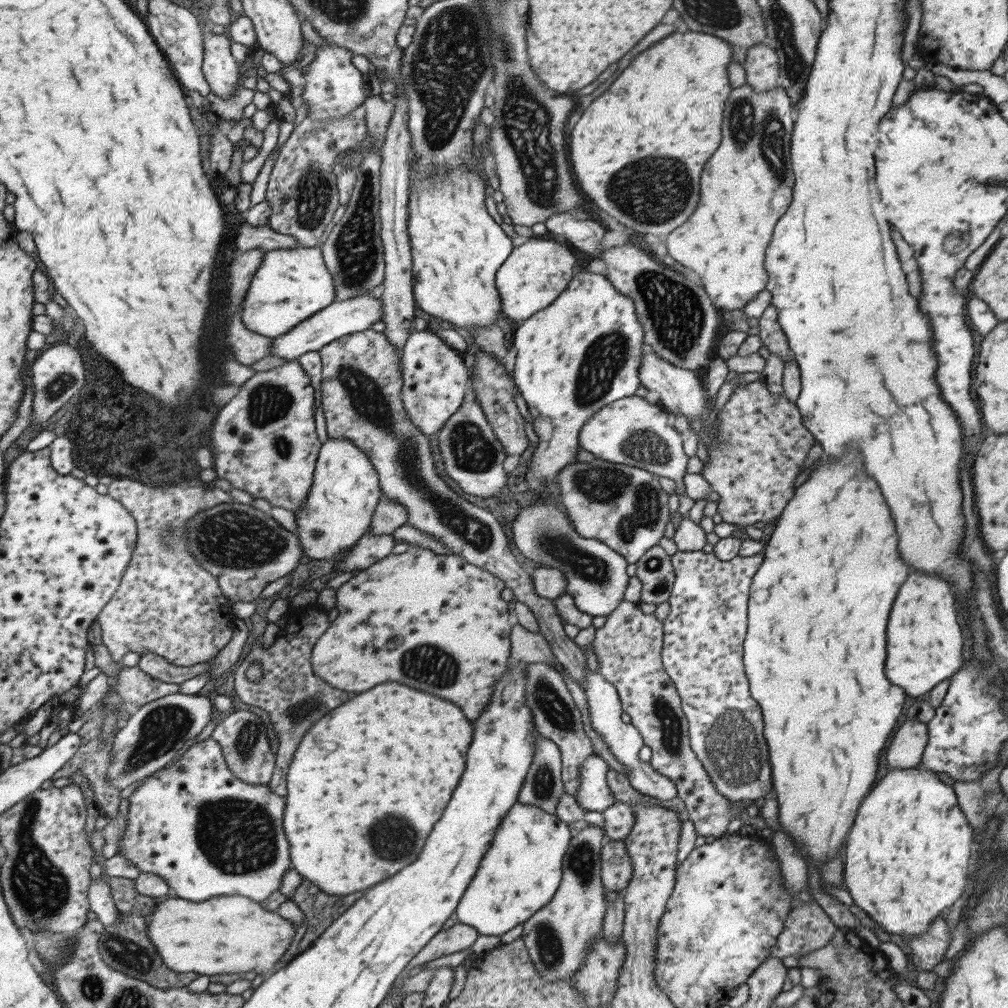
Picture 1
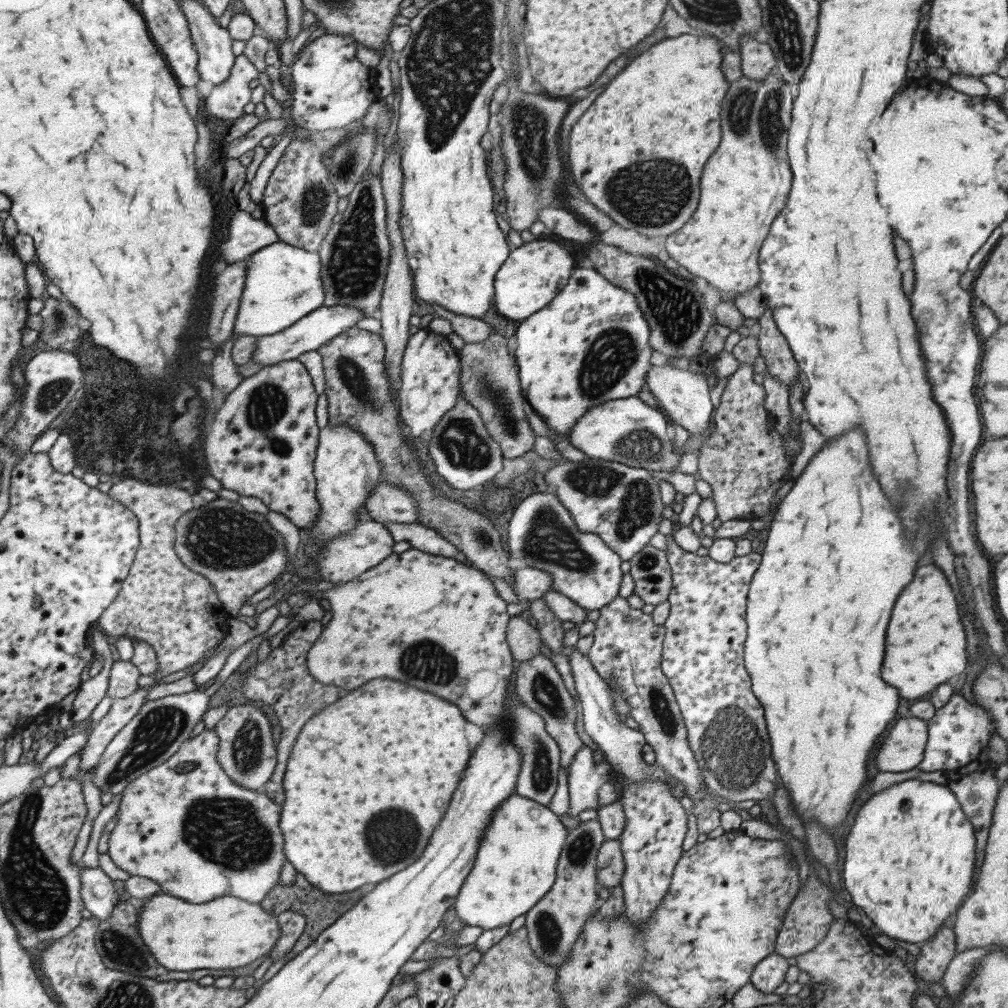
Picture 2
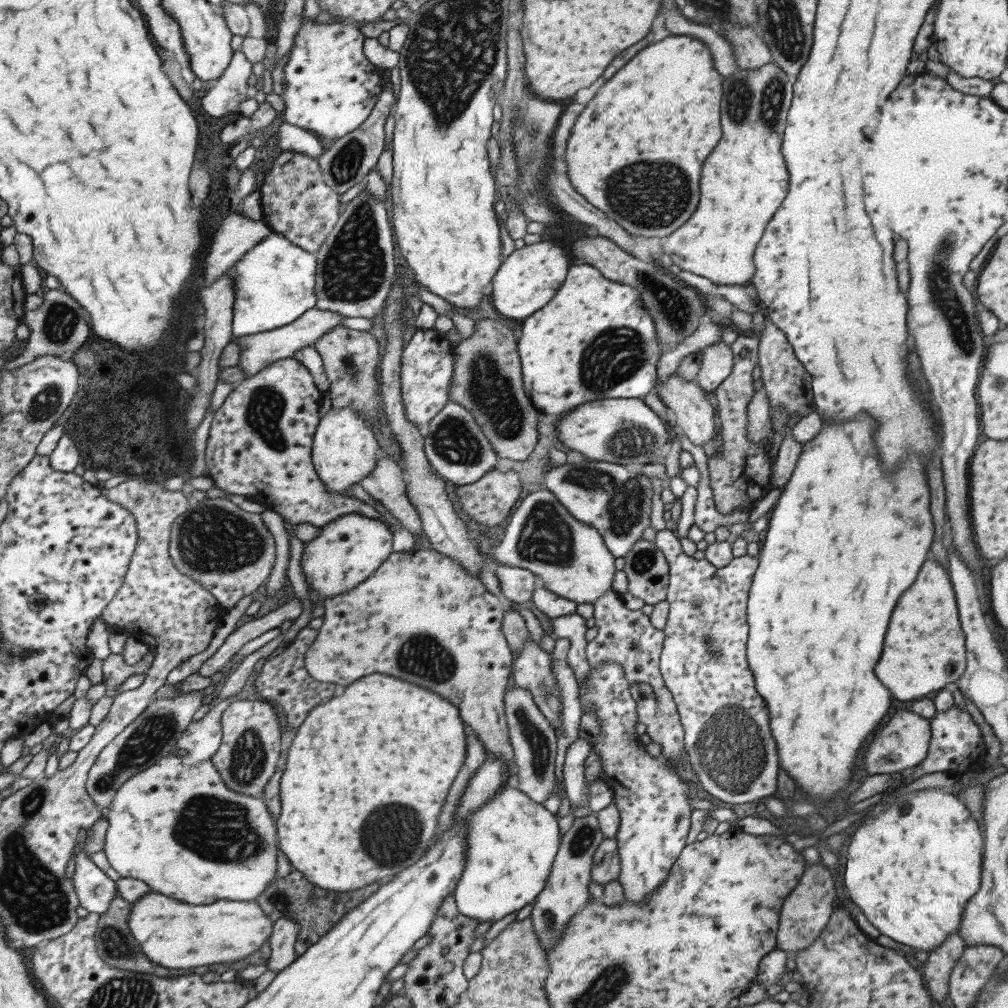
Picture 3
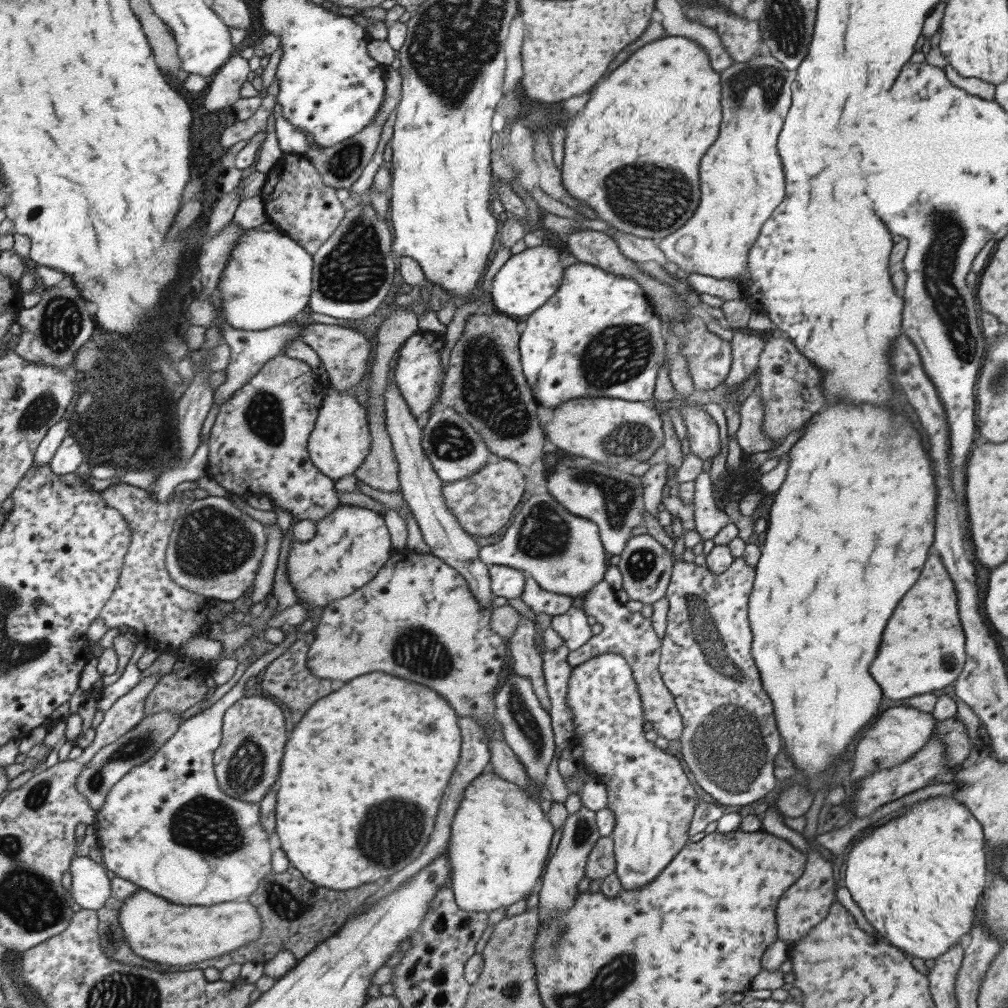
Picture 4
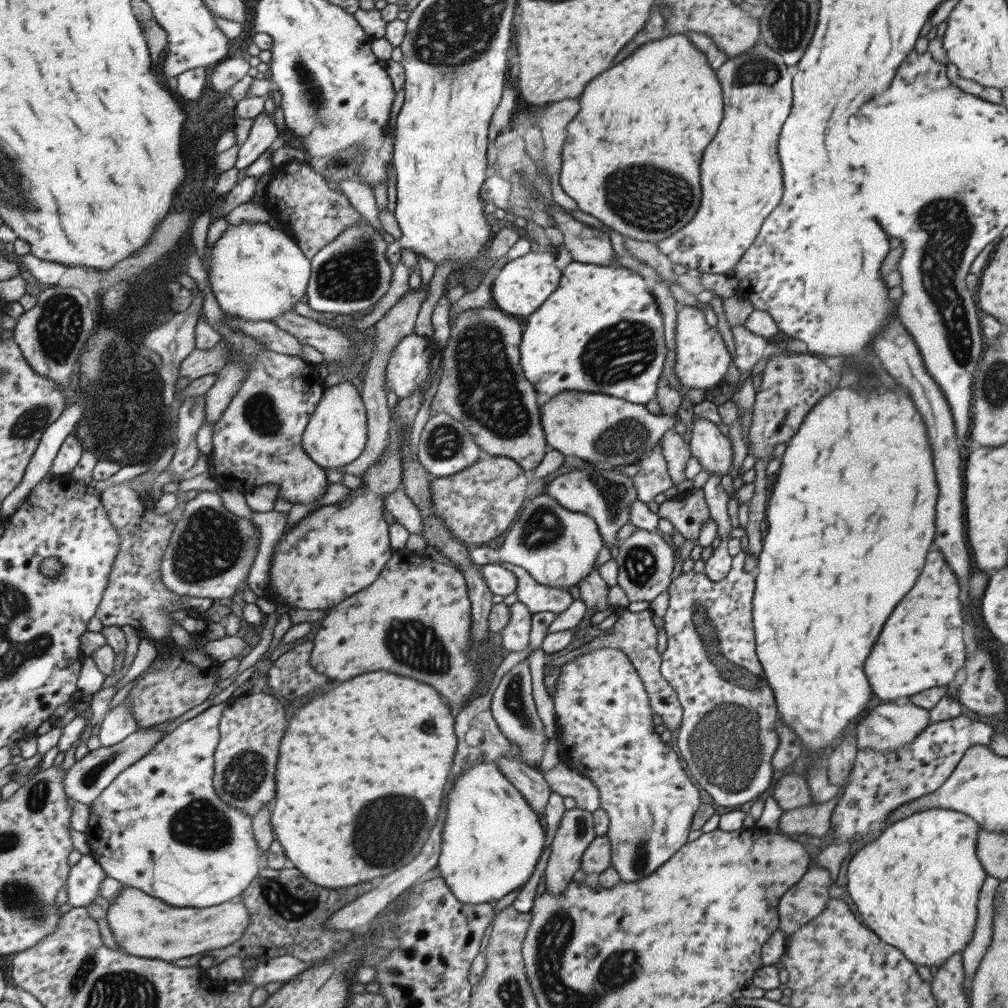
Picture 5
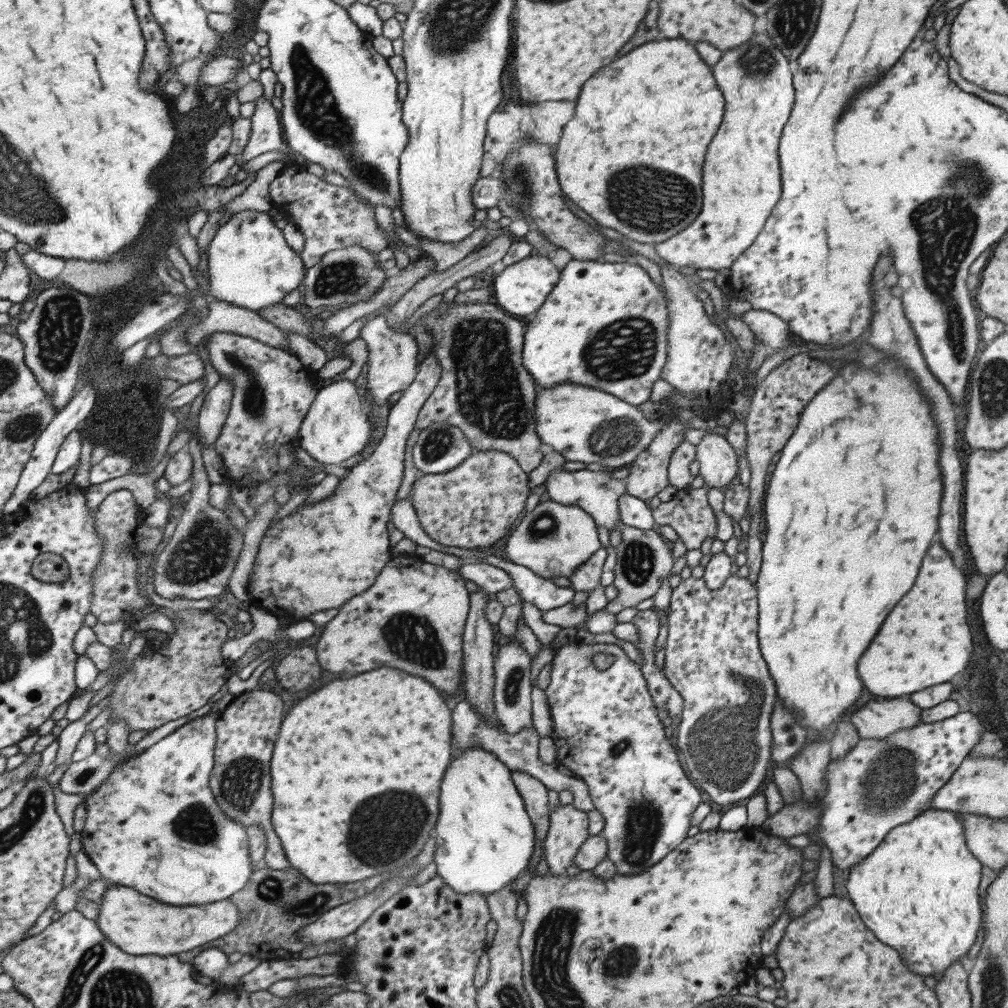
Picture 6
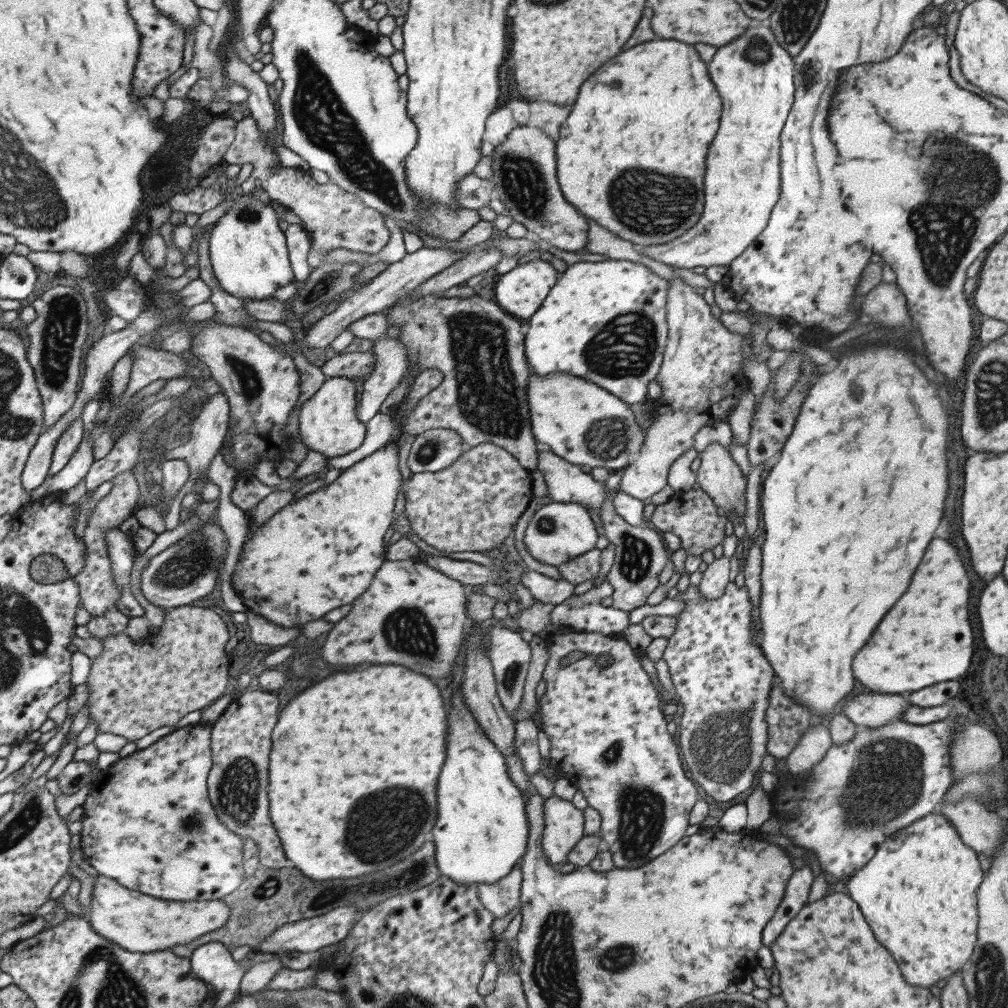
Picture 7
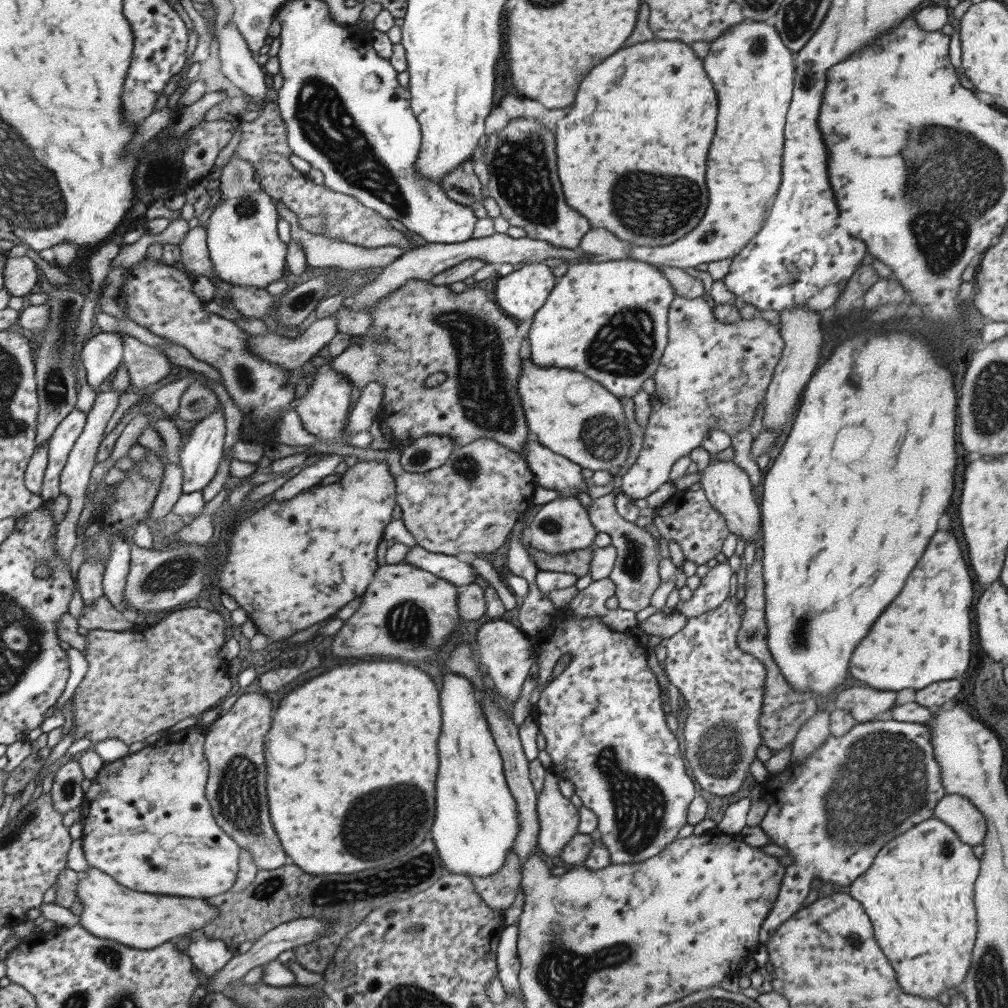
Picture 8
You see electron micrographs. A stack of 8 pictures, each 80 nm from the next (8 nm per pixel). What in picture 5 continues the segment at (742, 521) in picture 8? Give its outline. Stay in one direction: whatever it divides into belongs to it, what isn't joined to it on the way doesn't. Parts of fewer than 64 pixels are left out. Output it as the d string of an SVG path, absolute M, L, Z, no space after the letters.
M691 419L691 440L688 443L690 456L710 475L716 474L721 477L723 474L733 474L732 449L728 438L709 420Z

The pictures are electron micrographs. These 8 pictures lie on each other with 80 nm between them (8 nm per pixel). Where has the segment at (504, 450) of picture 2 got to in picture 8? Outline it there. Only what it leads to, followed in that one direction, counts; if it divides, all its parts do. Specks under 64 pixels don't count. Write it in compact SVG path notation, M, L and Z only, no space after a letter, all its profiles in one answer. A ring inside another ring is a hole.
M407 279L396 291L389 292L381 297L374 305L369 305L365 310L371 319L370 327L360 337L351 336L351 344L347 345L343 352L334 355L329 364L333 370L340 372L353 386L363 388L368 382L378 381L382 386L381 402L376 414L377 421L385 423L387 429L393 435L393 444L396 446L407 446L422 435L444 435L447 436L455 446L464 446L475 442L479 438L491 438L499 445L505 446L511 452L519 455L525 462L523 456L523 444L530 435L526 423L524 422L523 409L517 394L516 382L520 373L521 358L519 357L520 338L515 335L517 332L517 322L507 317L493 301L489 301L485 292L479 287L468 286L467 289L459 293L453 293L445 285L435 286L431 281L419 279ZM378 336L384 336L383 342L377 342ZM433 373L441 373L443 382L437 386L427 388L424 385L425 379Z

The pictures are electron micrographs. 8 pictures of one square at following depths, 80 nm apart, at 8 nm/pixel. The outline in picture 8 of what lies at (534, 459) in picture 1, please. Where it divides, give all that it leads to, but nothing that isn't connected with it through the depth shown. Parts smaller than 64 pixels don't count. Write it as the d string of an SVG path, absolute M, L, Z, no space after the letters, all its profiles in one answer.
M629 258L569 265L532 316L529 358L538 367L557 366L585 374L617 398L632 398L640 390L641 383L651 378L662 357L668 335L666 318L673 297L672 286L656 265Z

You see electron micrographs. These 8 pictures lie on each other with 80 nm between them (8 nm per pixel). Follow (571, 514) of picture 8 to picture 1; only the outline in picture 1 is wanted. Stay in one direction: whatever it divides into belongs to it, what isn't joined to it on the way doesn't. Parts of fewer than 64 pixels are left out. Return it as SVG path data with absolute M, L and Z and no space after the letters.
M558 499L538 500L522 508L511 524L511 542L523 558L541 565L541 567L560 570L565 579L565 594L572 597L574 605L585 614L605 616L615 609L622 599L629 577L625 573L627 561L617 552L594 538L579 536L570 520L561 509Z

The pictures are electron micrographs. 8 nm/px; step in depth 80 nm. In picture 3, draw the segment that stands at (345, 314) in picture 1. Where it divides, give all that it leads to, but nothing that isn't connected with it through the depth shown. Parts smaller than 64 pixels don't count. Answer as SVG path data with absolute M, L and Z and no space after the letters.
M313 307L306 310L301 316L285 326L257 334L231 338L230 342L234 341L239 347L239 360L236 366L241 368L244 379L254 376L254 374L257 374L268 364L281 360L282 358L289 358L300 348L312 346L315 339L321 337L322 334L325 334L330 328L340 326L339 320L342 318L344 318L344 316L339 316L336 312L317 310Z

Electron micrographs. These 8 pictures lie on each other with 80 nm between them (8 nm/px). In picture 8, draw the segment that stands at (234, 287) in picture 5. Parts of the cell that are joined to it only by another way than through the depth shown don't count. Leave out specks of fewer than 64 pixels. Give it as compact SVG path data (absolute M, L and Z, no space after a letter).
M233 154L229 157L228 162L219 172L218 181L221 202L215 204L211 214L209 214L209 219L204 224L209 260L225 286L237 285L265 289L267 284L275 282L281 276L286 267L286 243L279 240L276 231L278 218L276 206L255 180L253 165L241 157L236 157Z

